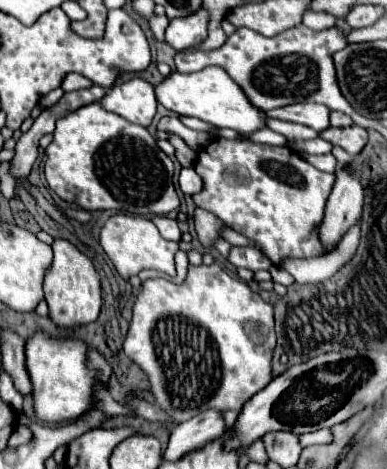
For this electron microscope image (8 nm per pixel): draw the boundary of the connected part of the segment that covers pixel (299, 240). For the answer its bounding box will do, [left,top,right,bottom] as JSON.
[193,138,335,266]

